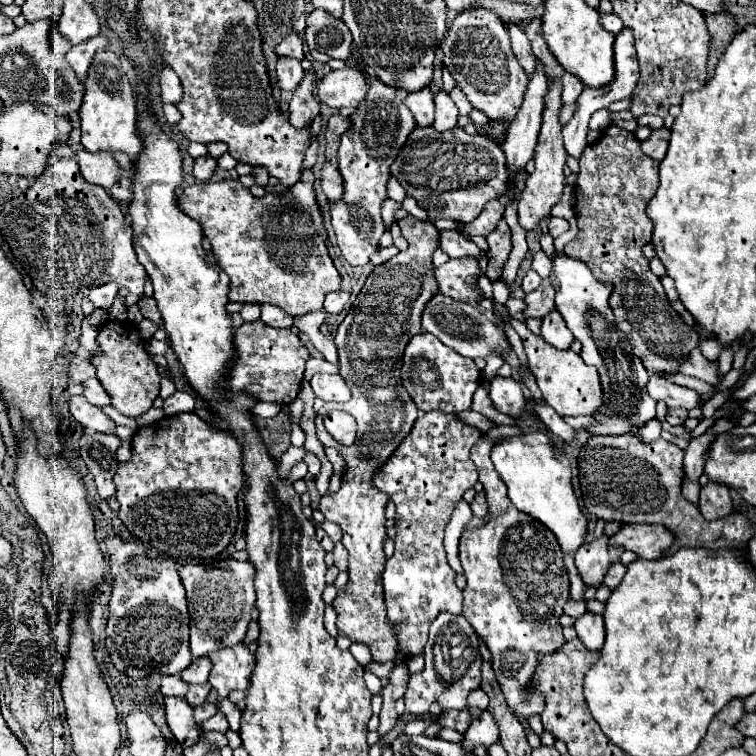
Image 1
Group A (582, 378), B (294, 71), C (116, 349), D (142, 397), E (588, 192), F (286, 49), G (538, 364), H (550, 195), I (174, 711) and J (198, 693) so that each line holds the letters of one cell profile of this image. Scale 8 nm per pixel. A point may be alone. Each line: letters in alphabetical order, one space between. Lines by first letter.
A G
B
C D
E
F
H
I
J

